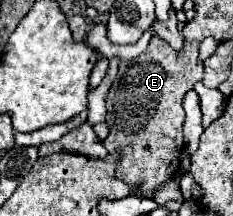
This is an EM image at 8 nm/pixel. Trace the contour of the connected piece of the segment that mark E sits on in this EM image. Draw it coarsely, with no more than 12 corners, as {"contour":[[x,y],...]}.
{"contour":[[160,36],[106,96],[118,176],[154,190],[180,170],[182,100],[200,42]]}

